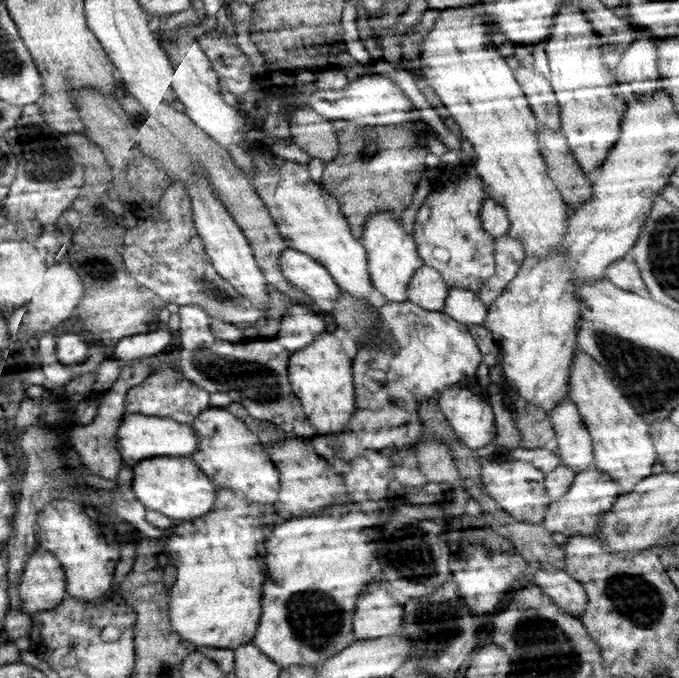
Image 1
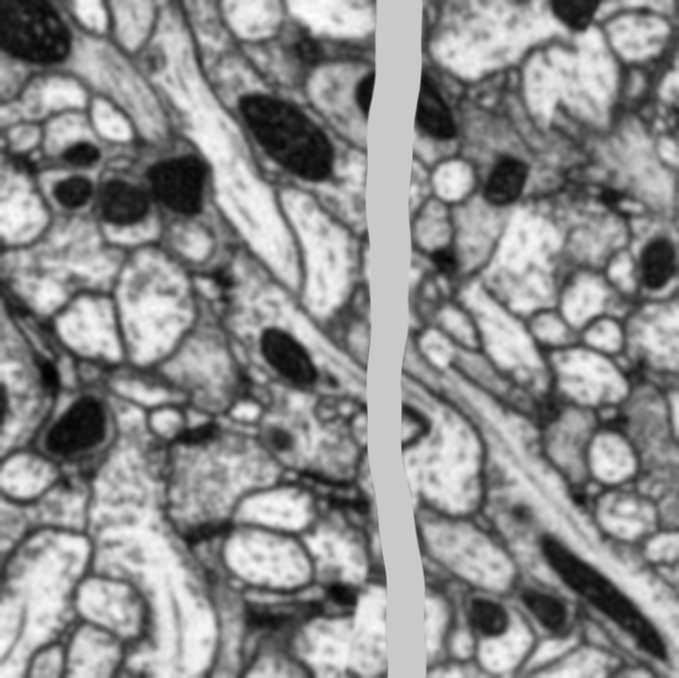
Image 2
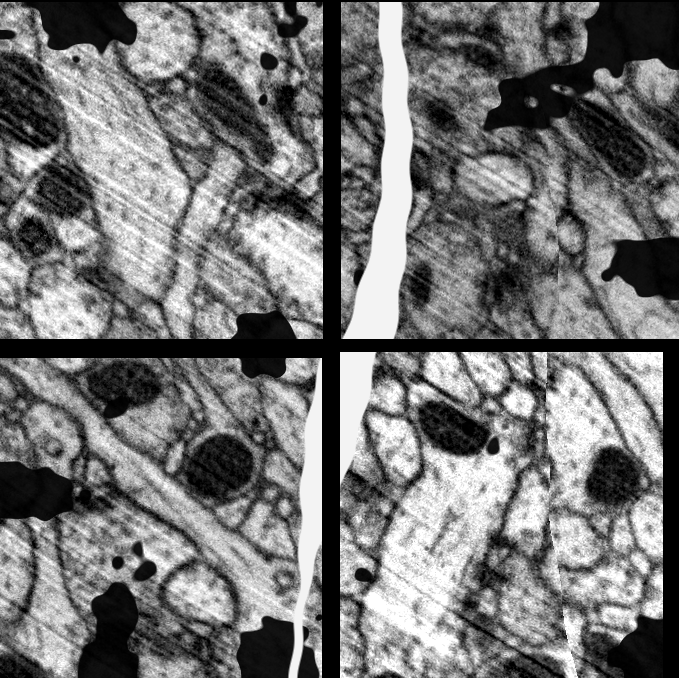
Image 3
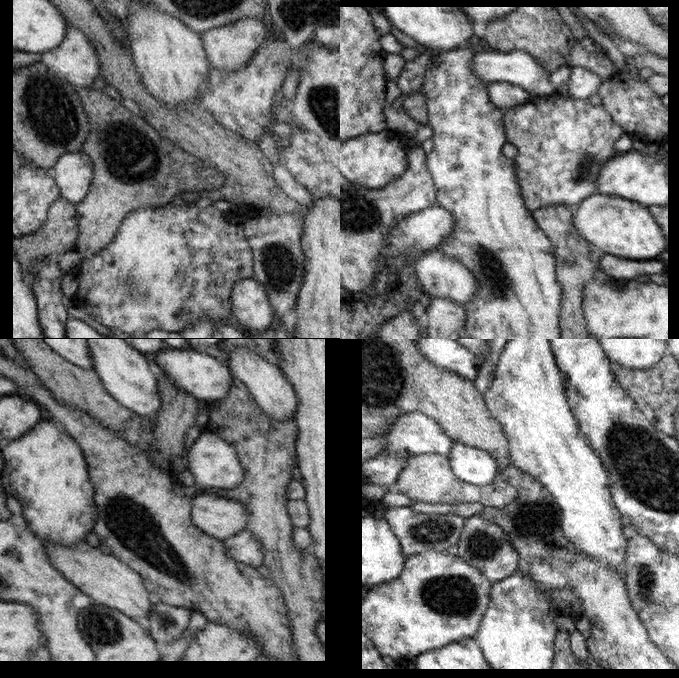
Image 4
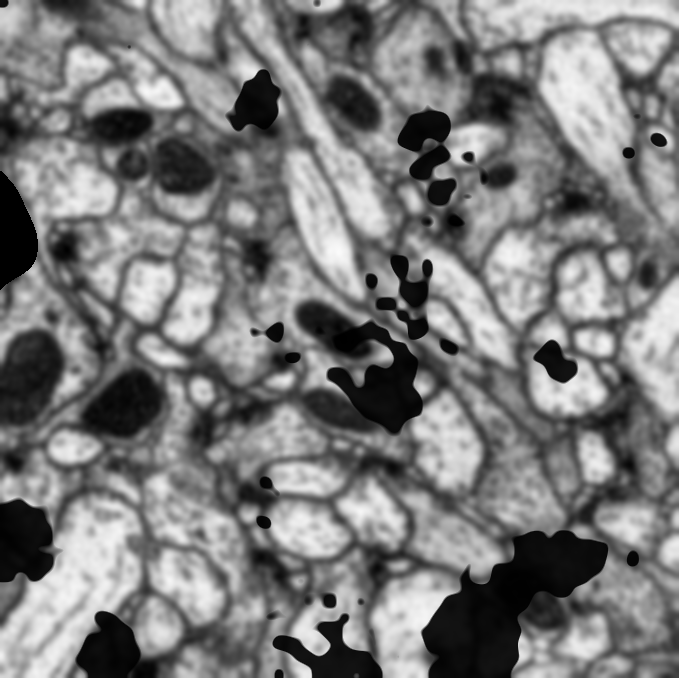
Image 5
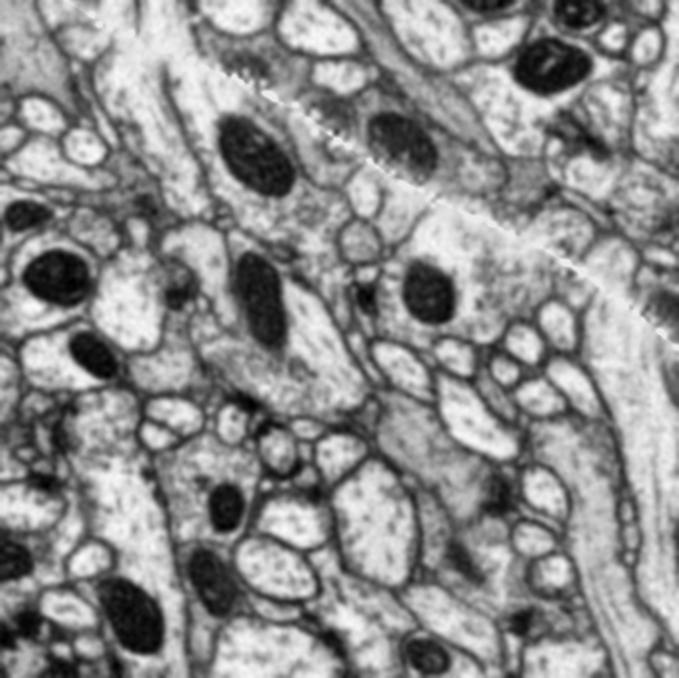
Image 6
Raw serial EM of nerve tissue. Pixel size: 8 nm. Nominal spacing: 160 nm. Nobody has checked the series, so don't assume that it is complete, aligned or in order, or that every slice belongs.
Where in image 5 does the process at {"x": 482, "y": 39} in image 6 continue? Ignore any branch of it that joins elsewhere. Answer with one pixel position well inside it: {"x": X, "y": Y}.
{"x": 639, "y": 48}

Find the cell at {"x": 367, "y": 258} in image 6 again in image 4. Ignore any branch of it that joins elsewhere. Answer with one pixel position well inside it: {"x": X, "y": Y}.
{"x": 59, "y": 235}

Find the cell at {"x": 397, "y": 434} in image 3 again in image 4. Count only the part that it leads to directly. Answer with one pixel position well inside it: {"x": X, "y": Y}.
{"x": 45, "y": 470}

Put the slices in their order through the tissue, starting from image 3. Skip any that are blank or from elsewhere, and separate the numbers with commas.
3, 1, 5, 2, 4, 6

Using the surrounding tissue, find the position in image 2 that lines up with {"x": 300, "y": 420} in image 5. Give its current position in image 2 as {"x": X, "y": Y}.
{"x": 251, "y": 450}

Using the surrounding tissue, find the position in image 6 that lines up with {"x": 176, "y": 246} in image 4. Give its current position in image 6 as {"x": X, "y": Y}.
{"x": 469, "y": 255}

